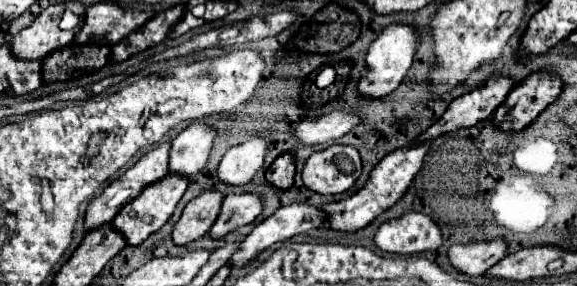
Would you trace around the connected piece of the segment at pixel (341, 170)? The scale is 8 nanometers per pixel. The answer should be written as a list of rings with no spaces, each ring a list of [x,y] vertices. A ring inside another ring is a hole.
[[[329,145],[323,151],[315,151],[303,171],[301,179],[309,191],[321,195],[339,195],[349,191],[361,177],[361,157],[355,147]]]

